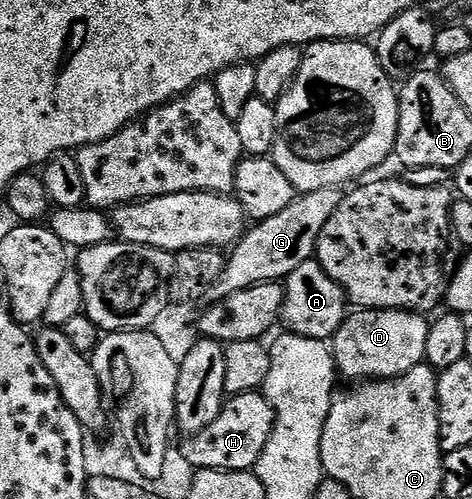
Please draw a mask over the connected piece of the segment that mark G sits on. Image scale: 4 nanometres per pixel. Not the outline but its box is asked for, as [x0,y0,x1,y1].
[207,188,344,302]

